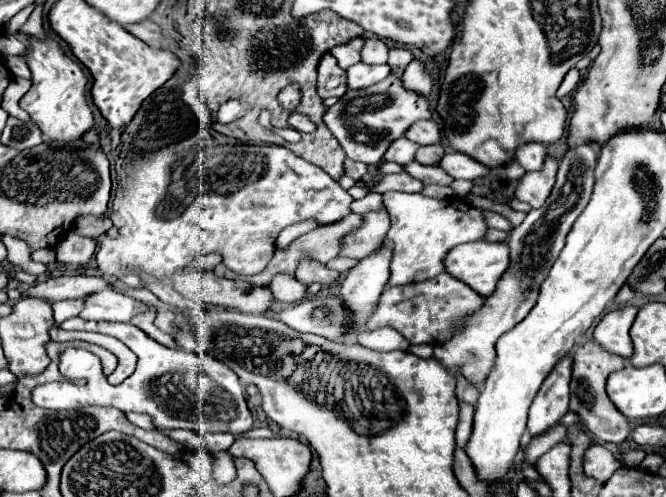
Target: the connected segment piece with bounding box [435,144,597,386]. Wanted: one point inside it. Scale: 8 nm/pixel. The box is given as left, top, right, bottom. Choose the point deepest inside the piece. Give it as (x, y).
(535, 245)

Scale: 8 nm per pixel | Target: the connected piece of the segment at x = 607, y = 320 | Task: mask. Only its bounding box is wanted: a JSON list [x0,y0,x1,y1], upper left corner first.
[593,306,637,360]

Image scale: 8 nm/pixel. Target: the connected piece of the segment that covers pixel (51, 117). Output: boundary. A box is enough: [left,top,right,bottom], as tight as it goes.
[19,34,93,146]

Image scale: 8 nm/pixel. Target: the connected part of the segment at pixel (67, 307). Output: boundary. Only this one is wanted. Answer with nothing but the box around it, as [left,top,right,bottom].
[53,300,83,326]

